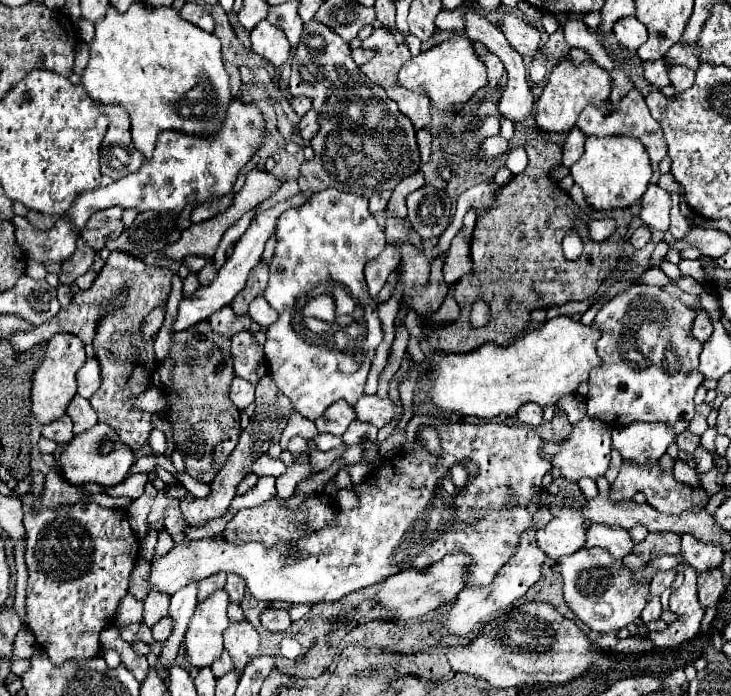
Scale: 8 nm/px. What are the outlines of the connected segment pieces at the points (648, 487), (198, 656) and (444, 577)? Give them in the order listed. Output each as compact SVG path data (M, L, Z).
M631 460L623 462L617 480L611 484L611 496L613 496L613 500L631 500L635 492L643 492L647 496L647 504L651 504L653 508L657 508L659 512L665 512L665 514L681 514L683 510L697 512L697 510L703 510L703 506L707 504L707 494L701 486L694 489L683 482L677 482L673 472L663 470L659 466L659 462L645 464L645 466L639 466Z
M217 590L197 604L185 634L185 650L193 668L211 666L223 652L223 630L229 624L227 604L229 596L225 590Z
M447 554L439 564L433 564L427 572L411 572L403 570L399 574L393 574L385 578L375 594L377 606L385 608L385 614L389 620L409 620L415 616L425 616L427 612L451 604L457 594L463 590L463 574L465 566L469 564L469 556L463 554Z

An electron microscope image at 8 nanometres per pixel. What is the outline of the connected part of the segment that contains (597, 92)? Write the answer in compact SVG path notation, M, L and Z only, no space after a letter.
M569 54L561 56L559 62L553 66L547 86L543 88L541 98L537 100L537 128L547 132L569 132L575 126L579 112L585 104L601 104L609 98L611 92L611 74L603 70L599 64L585 60L575 64Z

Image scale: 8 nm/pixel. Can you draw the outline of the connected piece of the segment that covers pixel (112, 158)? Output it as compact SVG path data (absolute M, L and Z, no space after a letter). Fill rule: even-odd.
M109 104L101 108L111 124L101 142L101 174L119 180L135 172L145 156L135 148L131 140L131 120L129 114L119 104Z

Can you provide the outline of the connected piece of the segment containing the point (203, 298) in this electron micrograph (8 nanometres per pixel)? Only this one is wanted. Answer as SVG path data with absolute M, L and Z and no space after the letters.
M301 192L301 194L297 194L295 198L291 198L291 200L283 202L283 204L277 204L275 208L271 208L271 210L259 214L259 216L251 222L251 226L247 228L247 232L245 232L245 234L239 238L239 242L235 244L233 254L227 258L227 262L225 262L223 268L219 270L217 278L215 278L209 286L199 286L191 296L183 296L183 300L179 302L177 318L175 318L173 326L171 326L171 330L173 330L173 332L187 330L187 328L191 328L191 326L197 324L197 322L207 320L215 310L219 310L219 308L223 308L223 306L229 306L229 304L233 302L233 298L235 298L235 296L241 292L241 288L245 286L245 280L247 280L247 274L251 272L251 268L261 260L261 254L263 254L263 248L265 248L265 242L267 242L269 236L273 234L275 224L277 224L277 218L281 216L281 212L287 210L287 208L291 208L291 206L299 206L299 204L303 204L307 198L309 198L309 194L303 194L303 192Z

